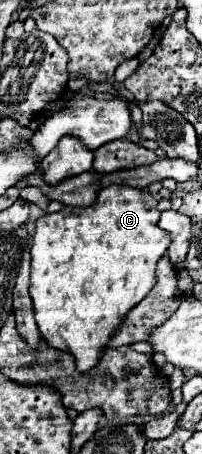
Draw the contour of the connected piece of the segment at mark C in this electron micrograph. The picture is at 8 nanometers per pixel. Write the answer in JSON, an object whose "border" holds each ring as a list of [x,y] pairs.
{"border":[[[111,184],[107,188],[101,188],[97,192],[97,200],[93,206],[87,206],[87,208],[63,208],[59,210],[57,214],[45,214],[43,218],[37,220],[35,224],[35,236],[31,240],[31,298],[33,298],[33,308],[35,308],[35,320],[37,320],[37,326],[39,326],[39,332],[41,336],[53,346],[53,348],[59,348],[59,350],[67,350],[75,356],[77,360],[77,366],[81,372],[87,372],[91,370],[91,366],[97,364],[99,360],[99,352],[101,348],[107,346],[111,334],[115,332],[115,328],[121,324],[123,316],[135,306],[139,304],[147,292],[153,288],[155,284],[155,264],[157,260],[165,254],[167,246],[169,246],[169,236],[167,232],[163,232],[159,226],[157,226],[157,220],[159,220],[159,210],[157,210],[157,200],[149,194],[149,192],[141,192],[141,190],[135,190],[131,186],[121,186],[121,184]]]}

